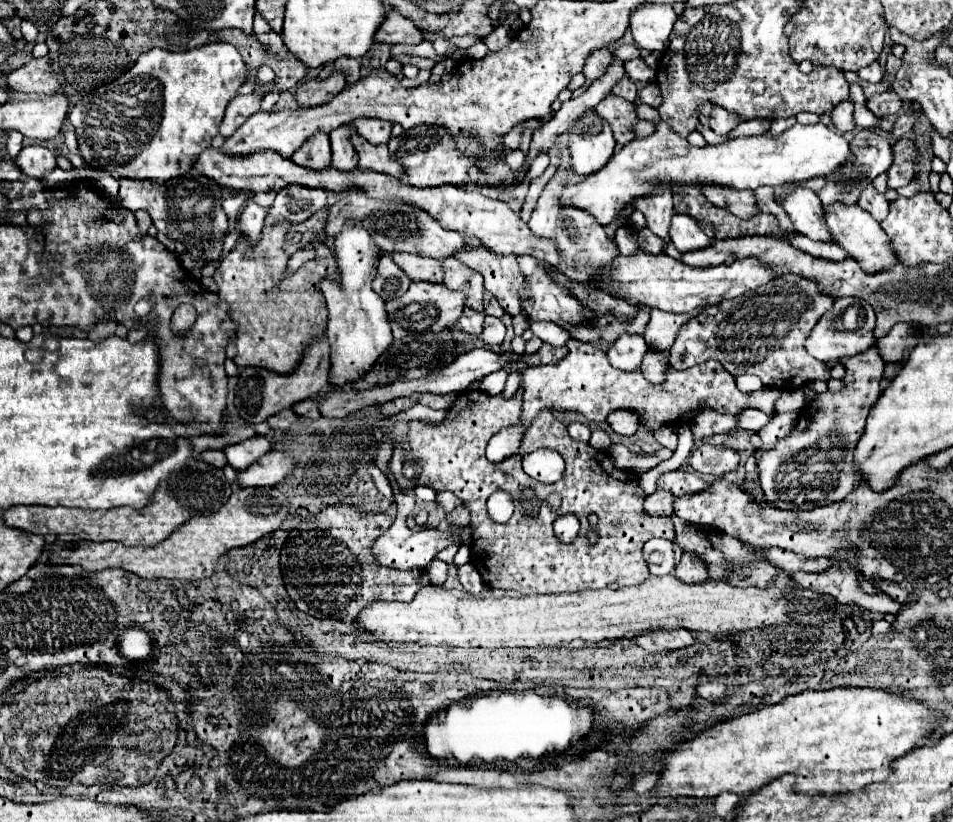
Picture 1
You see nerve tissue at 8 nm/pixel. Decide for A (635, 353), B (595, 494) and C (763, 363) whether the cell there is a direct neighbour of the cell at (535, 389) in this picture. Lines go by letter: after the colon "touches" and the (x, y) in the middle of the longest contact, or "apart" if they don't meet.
A: touches (619, 368)
B: touches (513, 423)
C: touches (704, 362)

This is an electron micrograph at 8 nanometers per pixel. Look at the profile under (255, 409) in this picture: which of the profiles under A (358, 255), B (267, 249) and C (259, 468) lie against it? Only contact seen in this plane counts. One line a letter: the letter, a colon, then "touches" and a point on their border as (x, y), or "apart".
A: touches (329, 358)
B: touches (285, 373)
C: apart

